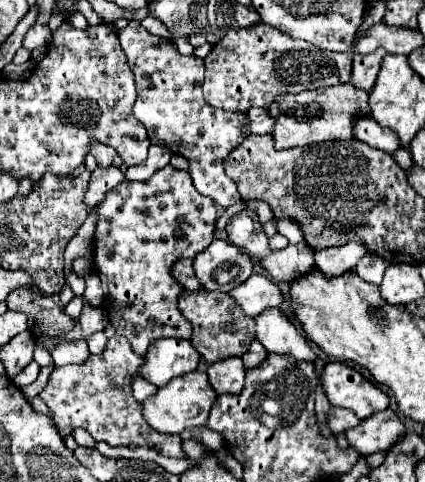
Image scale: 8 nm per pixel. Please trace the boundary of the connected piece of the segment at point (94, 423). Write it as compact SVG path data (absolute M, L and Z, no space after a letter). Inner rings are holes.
M116 334L108 340L102 354L92 354L84 364L54 368L40 398L54 412L54 422L62 436L80 426L86 428L94 440L104 440L110 446L150 446L162 456L184 458L182 438L162 434L148 426L142 416L142 406L132 398L132 376L138 374L142 366L144 358L130 348L124 336Z

